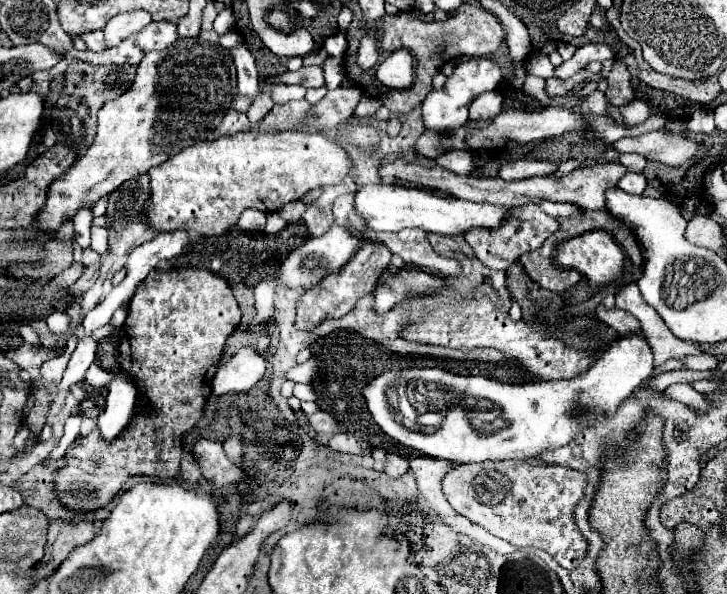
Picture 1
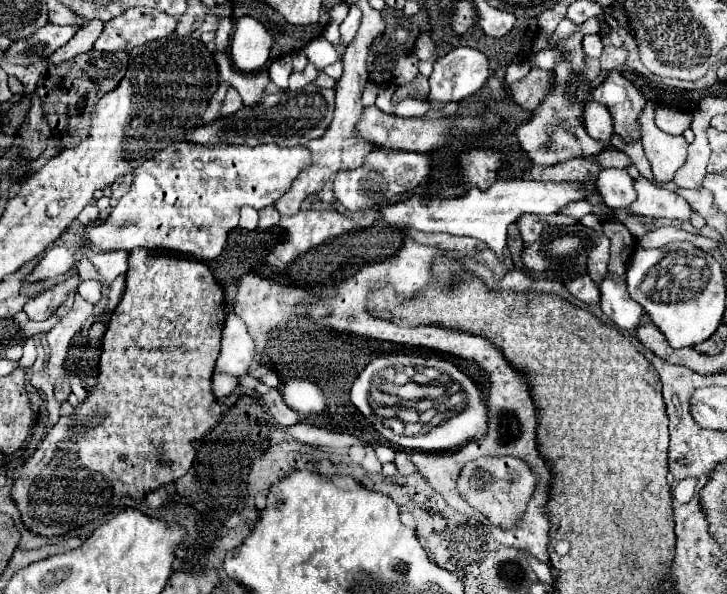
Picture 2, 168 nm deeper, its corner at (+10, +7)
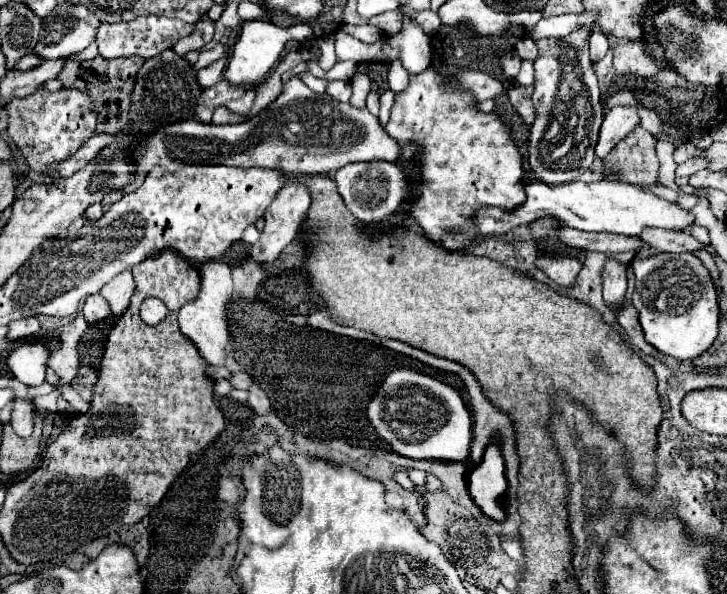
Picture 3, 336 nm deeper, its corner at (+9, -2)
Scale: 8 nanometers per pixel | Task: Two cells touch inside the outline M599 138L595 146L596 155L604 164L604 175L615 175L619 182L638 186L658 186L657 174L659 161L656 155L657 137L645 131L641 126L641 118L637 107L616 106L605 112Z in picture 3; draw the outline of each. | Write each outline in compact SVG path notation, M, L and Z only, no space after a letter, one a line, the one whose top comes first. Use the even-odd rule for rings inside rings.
M616 106L605 112L599 138L595 146L596 155L604 160L619 141L641 126L641 118L637 107Z
M638 126L637 130L619 141L601 161L604 164L604 175L615 175L623 183L658 186L656 141L657 137L645 131L643 126Z

